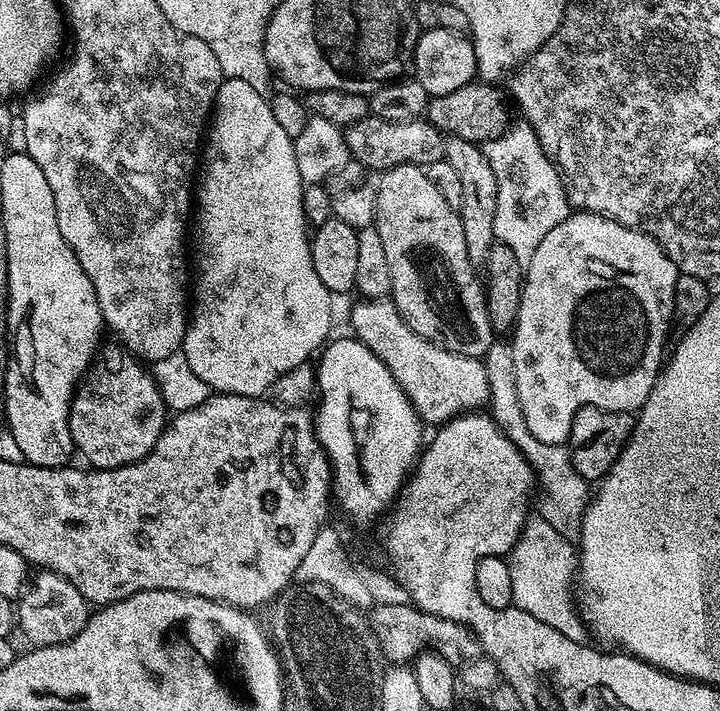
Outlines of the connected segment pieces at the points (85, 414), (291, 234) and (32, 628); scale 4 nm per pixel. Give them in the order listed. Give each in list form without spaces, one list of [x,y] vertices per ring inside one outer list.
[[[111,343],[97,351],[68,405],[75,451],[79,455],[81,452],[93,469],[121,468],[142,460],[154,450],[170,420],[170,409],[164,404],[153,373],[144,369],[147,367],[123,344]]]
[[[242,78],[221,79],[214,105],[214,115],[211,117],[210,127],[206,132],[206,143],[202,148],[202,175],[199,177],[198,187],[194,192],[194,236],[196,232],[194,311],[188,321],[188,329],[184,332],[182,345],[182,351],[191,369],[216,394],[263,397],[271,389],[275,380],[282,378],[282,374],[294,370],[294,366],[309,363],[321,351],[325,341],[329,339],[328,331],[332,328],[334,296],[326,286],[322,286],[322,282],[314,270],[310,229],[302,210],[302,194],[305,183],[298,174],[298,162],[294,162],[292,141],[293,137],[286,135],[279,128],[277,120],[274,119],[274,110],[269,97],[258,94],[258,90],[254,90],[254,86],[250,86],[250,82],[242,82]]]
[[[37,571],[18,600],[18,628],[19,631],[20,628],[24,631],[25,638],[29,640],[27,643],[32,646],[54,646],[74,638],[86,626],[89,615],[90,605],[78,590],[78,586],[74,586],[74,582],[62,578],[62,574],[57,572]]]

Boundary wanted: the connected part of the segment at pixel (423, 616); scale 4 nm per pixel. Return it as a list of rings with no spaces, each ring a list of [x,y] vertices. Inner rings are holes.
[[[381,604],[367,613],[368,625],[380,643],[380,654],[385,661],[404,666],[416,659],[421,652],[434,651],[453,666],[464,666],[481,655],[480,643],[467,623],[438,618],[426,610],[404,604]],[[392,636],[392,640],[391,640]]]

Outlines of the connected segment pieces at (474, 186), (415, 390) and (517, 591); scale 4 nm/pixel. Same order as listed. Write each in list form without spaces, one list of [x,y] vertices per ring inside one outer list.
[[[448,136],[444,141],[443,160],[454,166],[458,179],[462,181],[462,206],[458,211],[462,230],[466,234],[466,254],[470,254],[473,265],[483,265],[492,245],[497,243],[494,210],[498,210],[498,178],[494,178],[494,169],[491,168],[483,147],[474,142],[466,142],[466,138]]]
[[[391,298],[357,301],[352,308],[351,335],[386,362],[425,425],[447,424],[456,416],[483,409],[489,403],[490,384],[483,359],[451,352],[422,338],[422,334],[414,334]]]
[[[534,514],[525,521],[519,539],[508,553],[507,561],[513,607],[558,630],[564,637],[583,643],[588,632],[580,619],[571,588],[578,568],[578,554],[573,541]]]

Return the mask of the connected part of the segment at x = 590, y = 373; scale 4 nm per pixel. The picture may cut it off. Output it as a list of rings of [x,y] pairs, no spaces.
[[[573,211],[565,220],[558,222],[558,226],[554,226],[554,230],[550,230],[550,234],[546,234],[546,238],[542,238],[538,250],[534,250],[534,258],[530,258],[530,262],[526,266],[518,321],[568,320],[568,329],[560,328],[557,332],[520,332],[521,330],[516,330],[510,336],[518,400],[521,402],[523,417],[526,418],[527,429],[534,434],[534,438],[538,438],[541,442],[564,444],[572,435],[574,414],[578,414],[578,410],[582,410],[586,406],[594,406],[607,412],[639,413],[646,398],[650,398],[650,390],[660,376],[661,367],[666,360],[664,343],[668,340],[668,328],[673,327],[672,311],[674,310],[674,286],[677,275],[674,262],[670,262],[670,258],[664,253],[662,246],[658,246],[658,242],[654,238],[650,238],[645,232],[622,226],[617,220],[611,220],[593,212]]]

